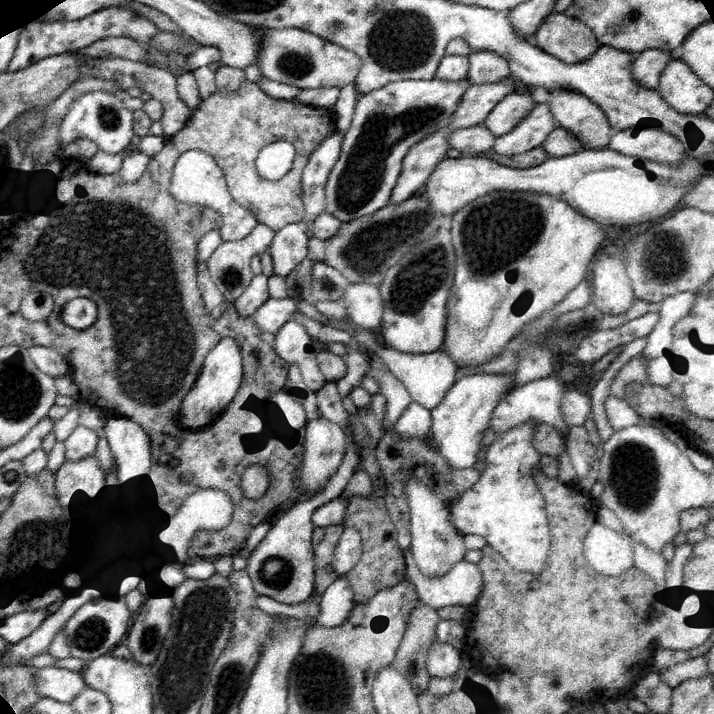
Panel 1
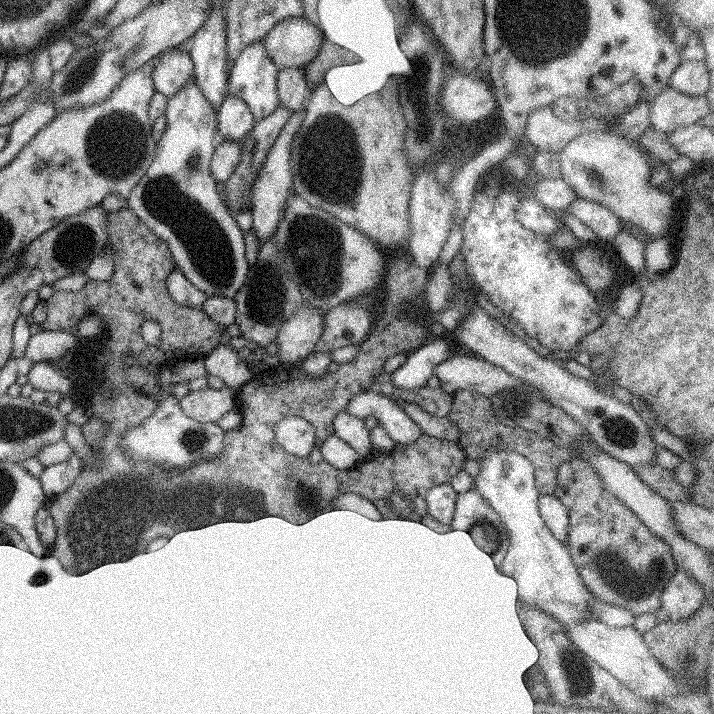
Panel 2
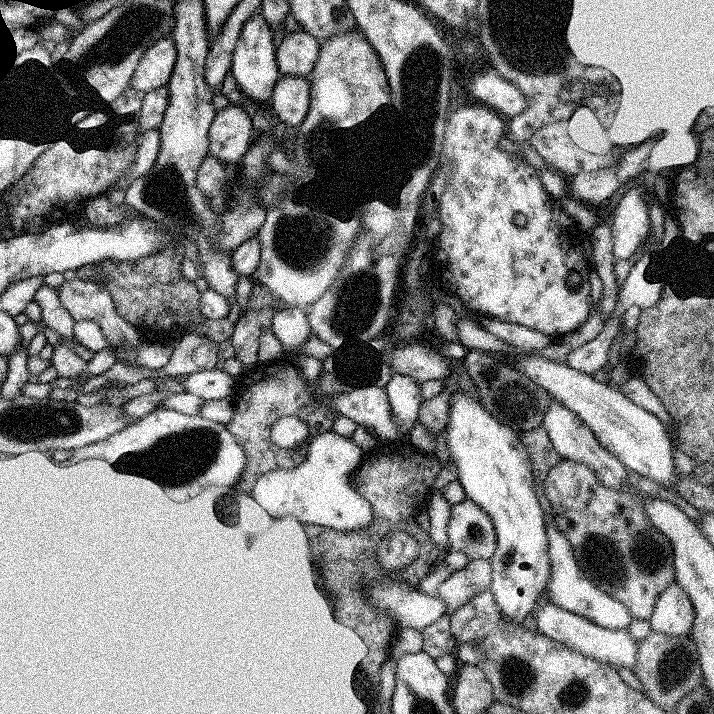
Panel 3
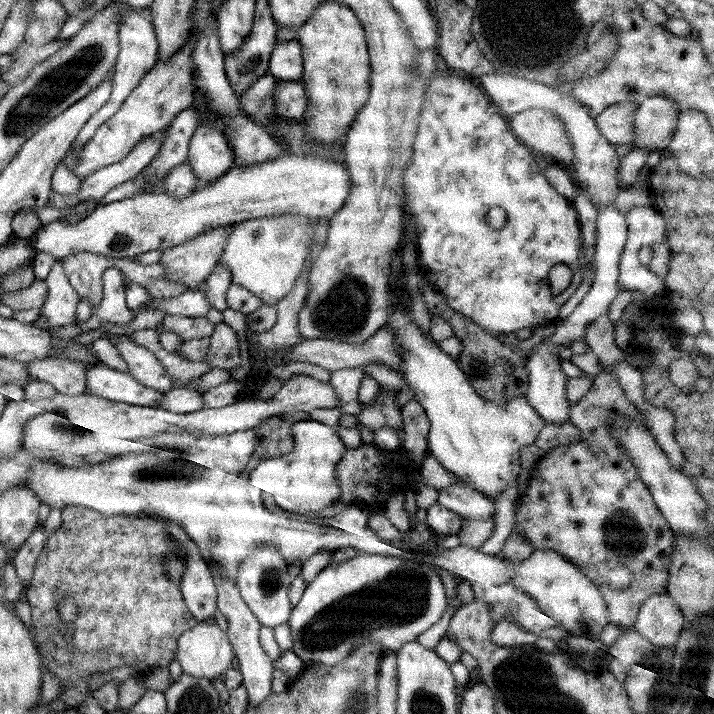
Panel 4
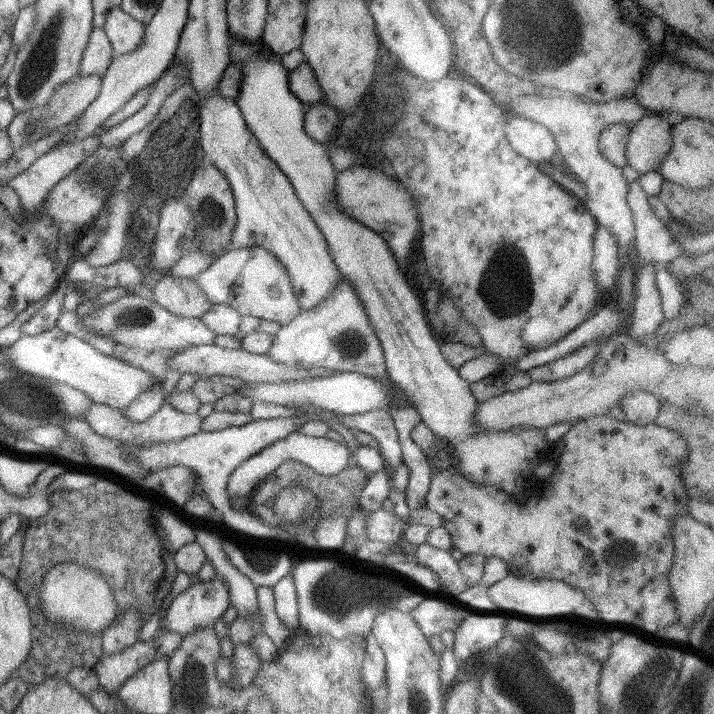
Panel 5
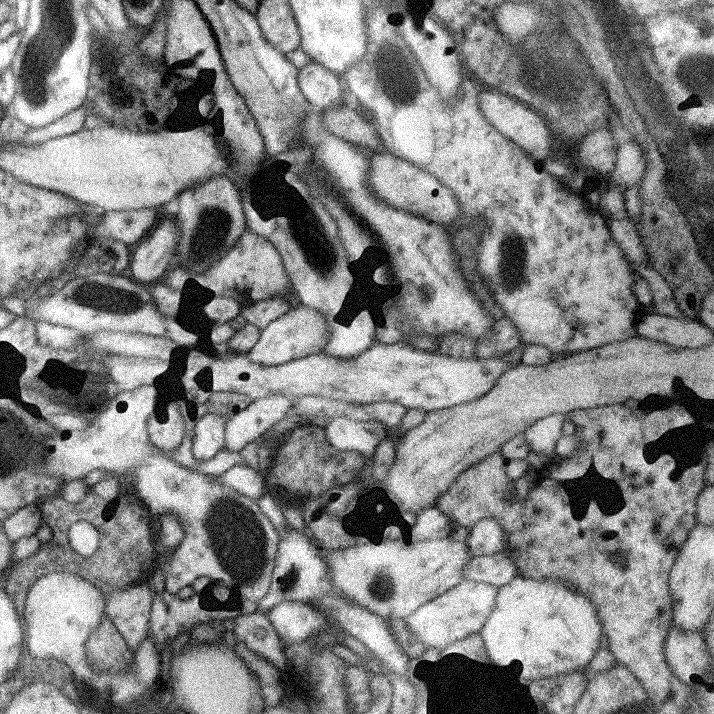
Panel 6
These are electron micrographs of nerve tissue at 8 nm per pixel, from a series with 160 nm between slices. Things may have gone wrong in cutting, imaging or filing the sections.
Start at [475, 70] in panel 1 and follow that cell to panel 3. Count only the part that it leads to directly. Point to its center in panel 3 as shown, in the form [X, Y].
[154, 69]

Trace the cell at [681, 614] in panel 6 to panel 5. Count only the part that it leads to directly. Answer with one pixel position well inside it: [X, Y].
[697, 571]

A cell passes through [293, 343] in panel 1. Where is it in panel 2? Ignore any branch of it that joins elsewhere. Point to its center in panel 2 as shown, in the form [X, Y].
[397, 425]

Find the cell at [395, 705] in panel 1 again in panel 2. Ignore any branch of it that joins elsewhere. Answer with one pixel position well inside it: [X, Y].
[708, 529]

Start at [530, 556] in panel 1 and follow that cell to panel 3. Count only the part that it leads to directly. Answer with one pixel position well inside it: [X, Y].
[500, 270]

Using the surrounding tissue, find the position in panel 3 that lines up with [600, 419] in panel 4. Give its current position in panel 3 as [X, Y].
[612, 424]

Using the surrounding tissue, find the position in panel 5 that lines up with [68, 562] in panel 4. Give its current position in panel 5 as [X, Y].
[62, 538]

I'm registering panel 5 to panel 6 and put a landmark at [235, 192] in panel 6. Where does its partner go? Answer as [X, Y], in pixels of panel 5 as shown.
[232, 203]

